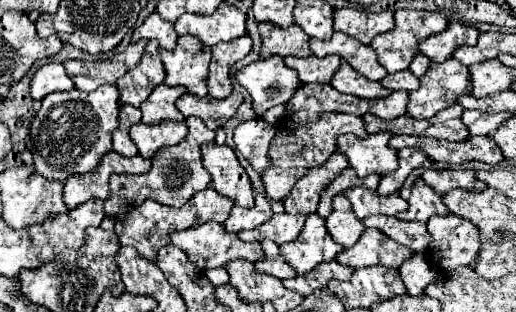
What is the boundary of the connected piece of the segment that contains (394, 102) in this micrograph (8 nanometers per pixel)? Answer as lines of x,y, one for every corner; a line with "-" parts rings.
396,90
390,96
378,100
360,100
358,96
354,96
354,116
364,116
366,112
370,112
382,120
392,120
406,112
406,100
408,92
402,90

